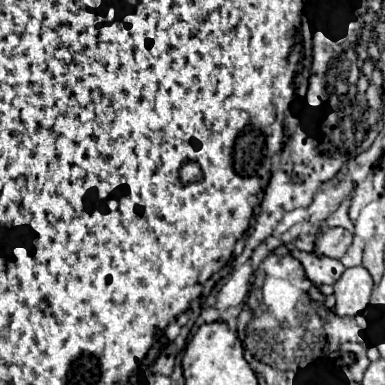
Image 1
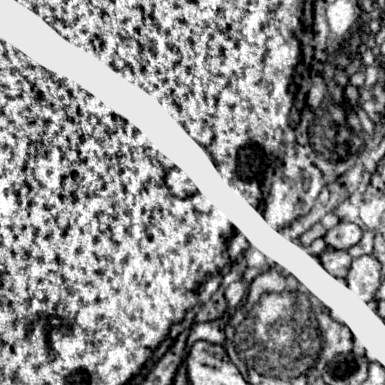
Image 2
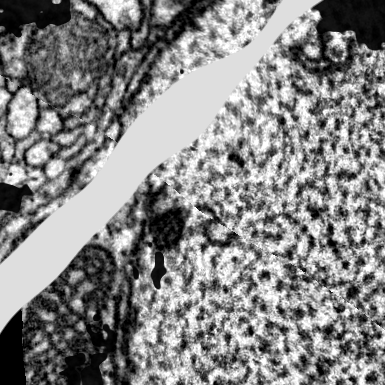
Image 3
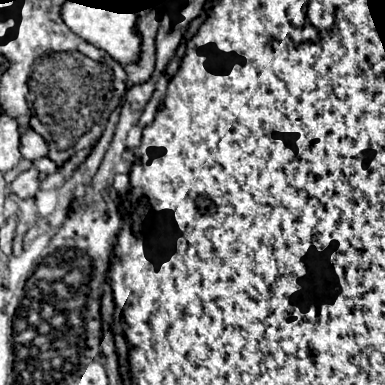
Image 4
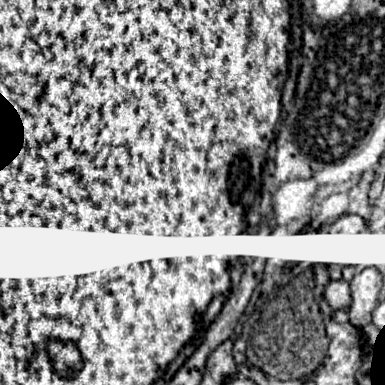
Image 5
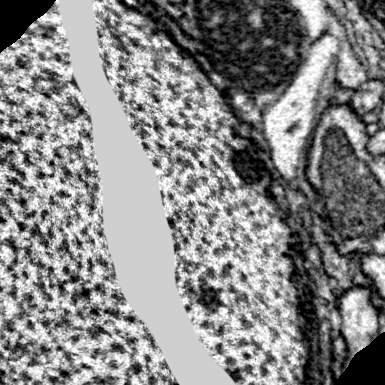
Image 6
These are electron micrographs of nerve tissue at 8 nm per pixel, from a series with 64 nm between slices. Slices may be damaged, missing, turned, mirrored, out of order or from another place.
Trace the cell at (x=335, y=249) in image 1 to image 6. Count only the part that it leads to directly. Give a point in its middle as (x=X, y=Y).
(x=365, y=98)

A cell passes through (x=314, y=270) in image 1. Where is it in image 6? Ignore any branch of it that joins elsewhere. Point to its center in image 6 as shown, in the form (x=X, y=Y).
(x=381, y=142)

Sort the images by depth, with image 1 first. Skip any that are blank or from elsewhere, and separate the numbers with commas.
1, 2, 3, 4, 5, 6

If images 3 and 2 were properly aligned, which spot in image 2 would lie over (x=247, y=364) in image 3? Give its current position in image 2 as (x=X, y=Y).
(x=172, y=20)

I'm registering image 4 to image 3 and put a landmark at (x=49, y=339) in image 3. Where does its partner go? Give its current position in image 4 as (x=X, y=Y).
(x=36, y=348)

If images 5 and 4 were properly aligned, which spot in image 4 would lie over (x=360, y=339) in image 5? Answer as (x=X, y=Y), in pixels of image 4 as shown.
(x=0, y=105)

